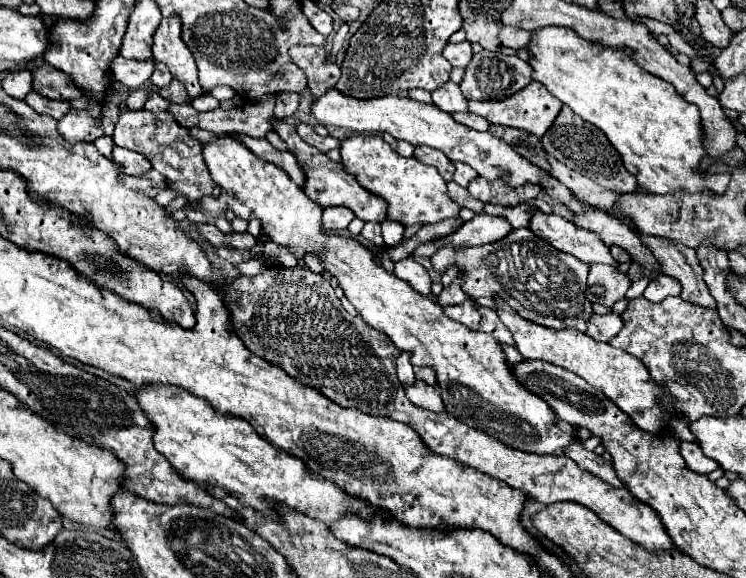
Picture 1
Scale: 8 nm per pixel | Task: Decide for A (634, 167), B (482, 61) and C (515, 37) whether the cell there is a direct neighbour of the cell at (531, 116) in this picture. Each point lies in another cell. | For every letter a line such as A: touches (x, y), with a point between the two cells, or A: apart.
A: touches (549, 91)
B: touches (499, 99)
C: apart

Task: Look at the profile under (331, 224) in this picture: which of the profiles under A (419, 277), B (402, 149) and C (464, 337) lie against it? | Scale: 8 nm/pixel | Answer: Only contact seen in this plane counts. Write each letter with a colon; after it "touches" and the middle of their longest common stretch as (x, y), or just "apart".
A: apart
B: apart
C: touches (321, 218)

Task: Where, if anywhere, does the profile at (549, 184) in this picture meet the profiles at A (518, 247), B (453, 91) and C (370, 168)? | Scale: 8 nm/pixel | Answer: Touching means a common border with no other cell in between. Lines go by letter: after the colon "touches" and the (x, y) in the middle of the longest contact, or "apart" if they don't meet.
A: apart
B: touches (441, 109)
C: touches (362, 133)

